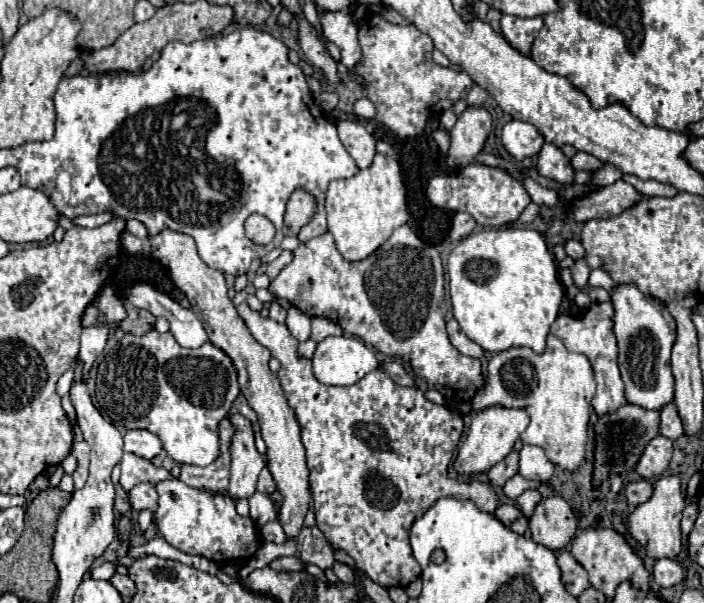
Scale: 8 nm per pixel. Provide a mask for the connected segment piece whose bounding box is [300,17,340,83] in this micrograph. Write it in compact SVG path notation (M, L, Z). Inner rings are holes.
M300 17L300 49L304 51L306 59L314 67L320 67L324 71L328 81L332 81L332 83L340 81L338 71L336 71L336 61L328 55L328 51L322 45L322 41L318 39L314 27L304 17Z

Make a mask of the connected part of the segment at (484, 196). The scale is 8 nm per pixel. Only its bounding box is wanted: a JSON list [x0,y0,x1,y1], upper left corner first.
[428,163,532,227]

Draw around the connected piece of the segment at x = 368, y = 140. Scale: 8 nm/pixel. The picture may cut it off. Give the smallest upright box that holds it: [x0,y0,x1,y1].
[338,121,377,169]

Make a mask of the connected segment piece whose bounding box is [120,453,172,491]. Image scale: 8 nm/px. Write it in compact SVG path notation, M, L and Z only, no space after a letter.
M124 453L122 461L120 461L120 485L124 487L124 491L130 491L134 485L142 483L142 481L162 481L162 479L172 479L172 475L164 469L164 467L154 467L152 461L138 457L134 453Z

